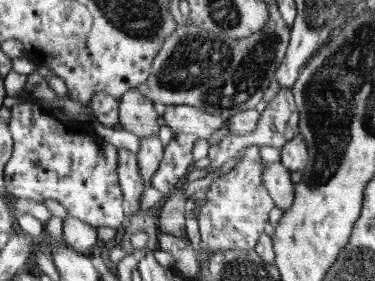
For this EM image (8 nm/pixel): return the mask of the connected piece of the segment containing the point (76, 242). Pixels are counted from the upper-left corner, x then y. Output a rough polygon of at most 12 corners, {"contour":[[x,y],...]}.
{"contour":[[71,217],[63,218],[65,245],[90,253],[99,240],[97,228]]}

